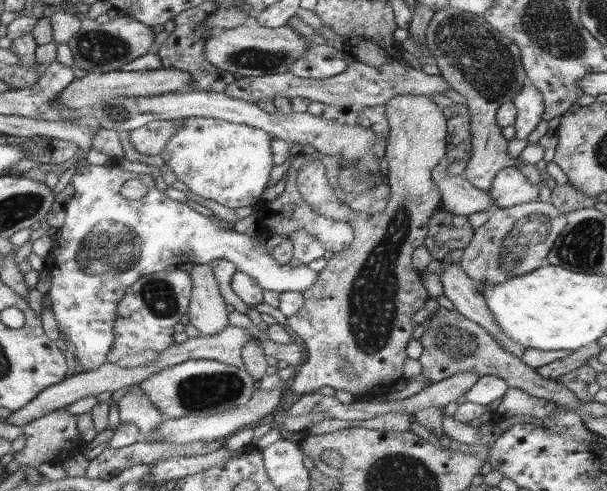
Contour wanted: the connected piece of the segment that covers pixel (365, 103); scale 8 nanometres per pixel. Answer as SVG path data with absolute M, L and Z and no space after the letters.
M352 62L348 68L334 78L328 80L302 80L294 78L290 70L284 74L274 76L254 76L254 78L238 78L230 84L226 84L224 94L230 98L238 98L250 104L256 104L260 100L272 100L274 96L280 98L308 98L310 102L322 102L324 106L354 106L354 108L372 108L378 104L386 104L394 94L416 94L416 96L434 96L444 94L446 90L452 90L440 76L428 76L420 68L402 68L400 64L388 64L382 68L370 68L362 62Z

